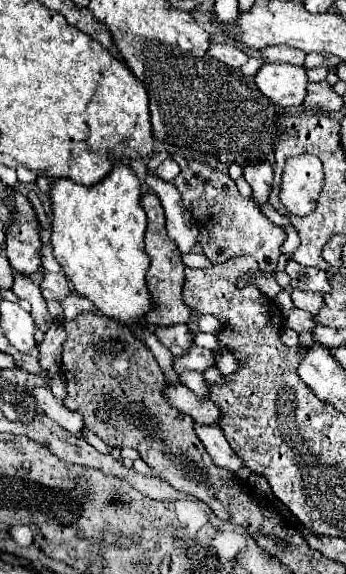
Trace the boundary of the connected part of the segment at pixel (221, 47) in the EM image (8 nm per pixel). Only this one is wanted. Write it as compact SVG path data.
M212 44L212 46L210 46L210 54L212 54L216 60L220 60L220 62L232 66L232 68L242 68L242 66L248 62L246 52L242 52L242 50L236 48L234 44Z

